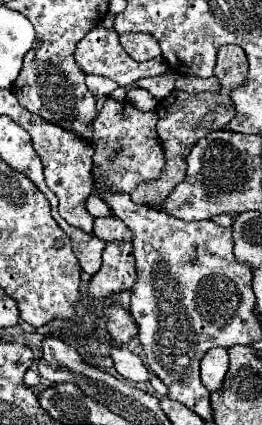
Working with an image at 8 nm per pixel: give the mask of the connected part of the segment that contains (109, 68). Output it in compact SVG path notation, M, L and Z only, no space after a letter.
M102 23L96 25L78 45L74 51L74 59L76 65L84 71L84 73L96 73L100 77L108 77L112 81L116 81L120 87L130 85L132 81L140 79L140 77L154 77L154 75L162 75L168 71L168 65L162 57L138 63L132 57L128 57L128 53L124 53L120 41L118 41L118 33L114 29L106 29Z

